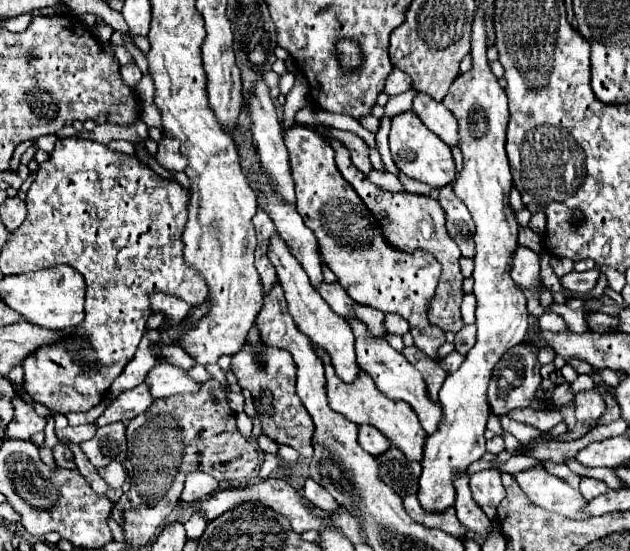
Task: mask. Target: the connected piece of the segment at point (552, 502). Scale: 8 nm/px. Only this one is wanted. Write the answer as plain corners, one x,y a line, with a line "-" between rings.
541,466
515,474
515,480
525,490
529,500
533,500
533,504
545,510
557,512
571,520
589,518
583,512
583,508
587,506
587,500
581,496
581,492
569,488
561,478
547,474
547,470
543,470

